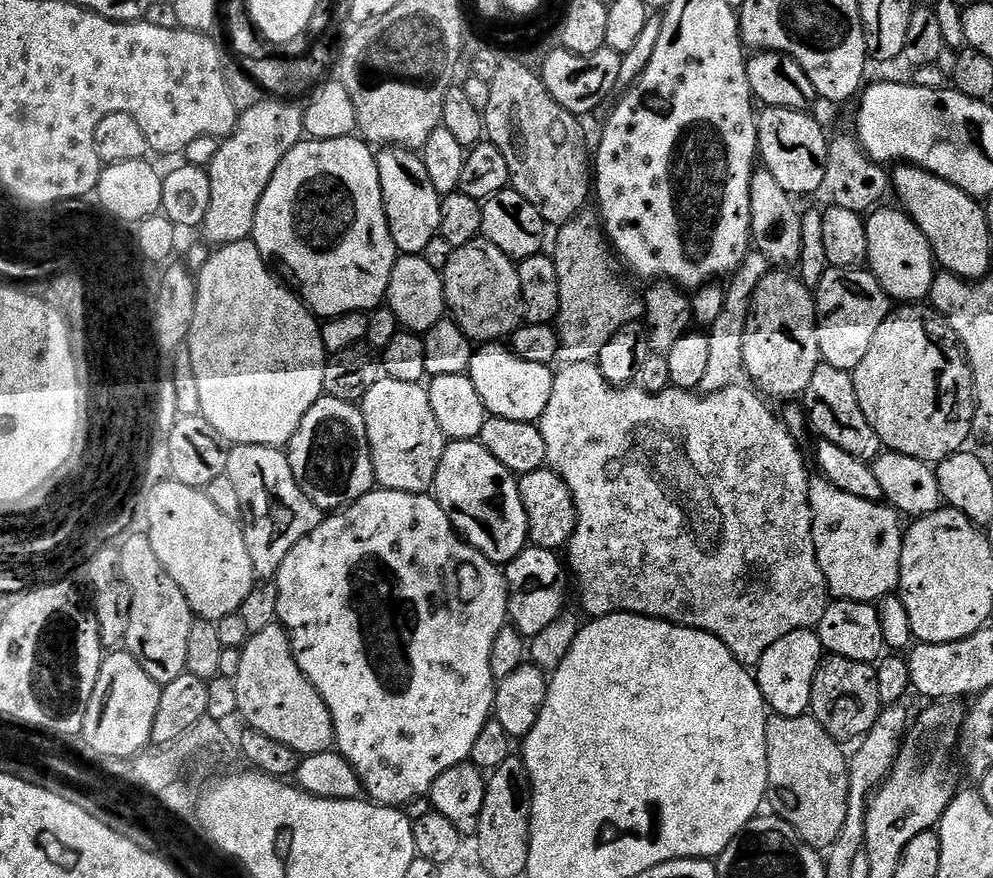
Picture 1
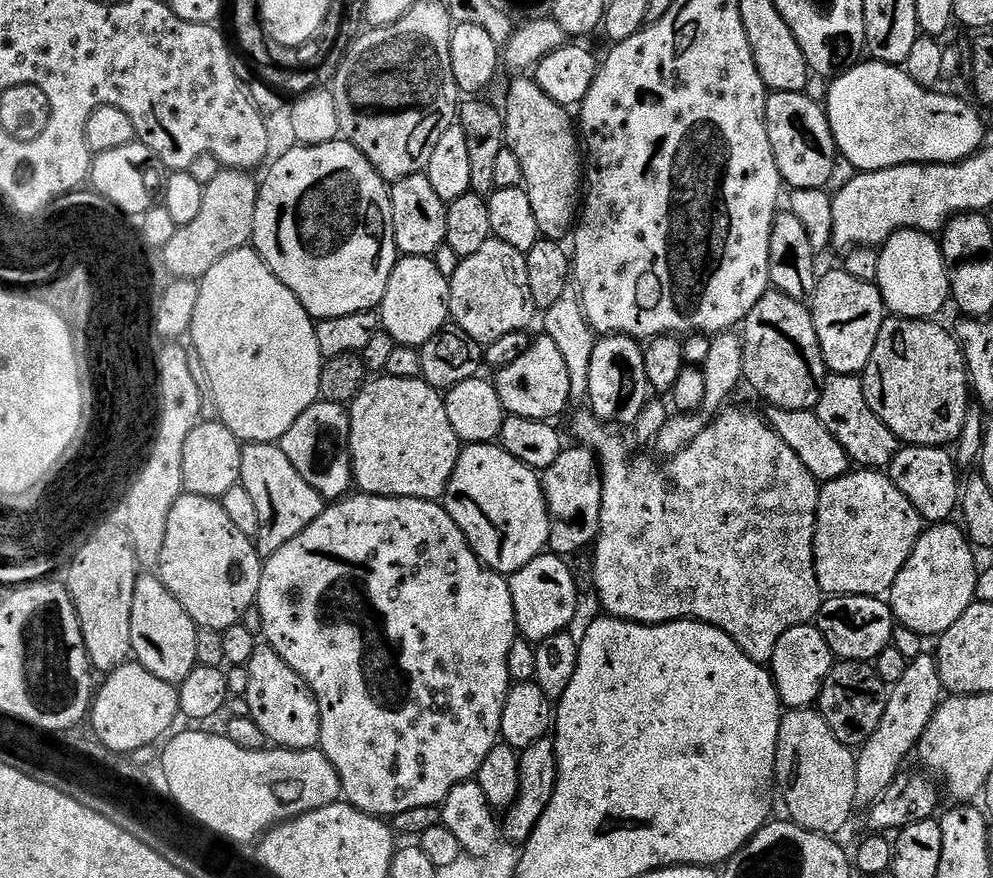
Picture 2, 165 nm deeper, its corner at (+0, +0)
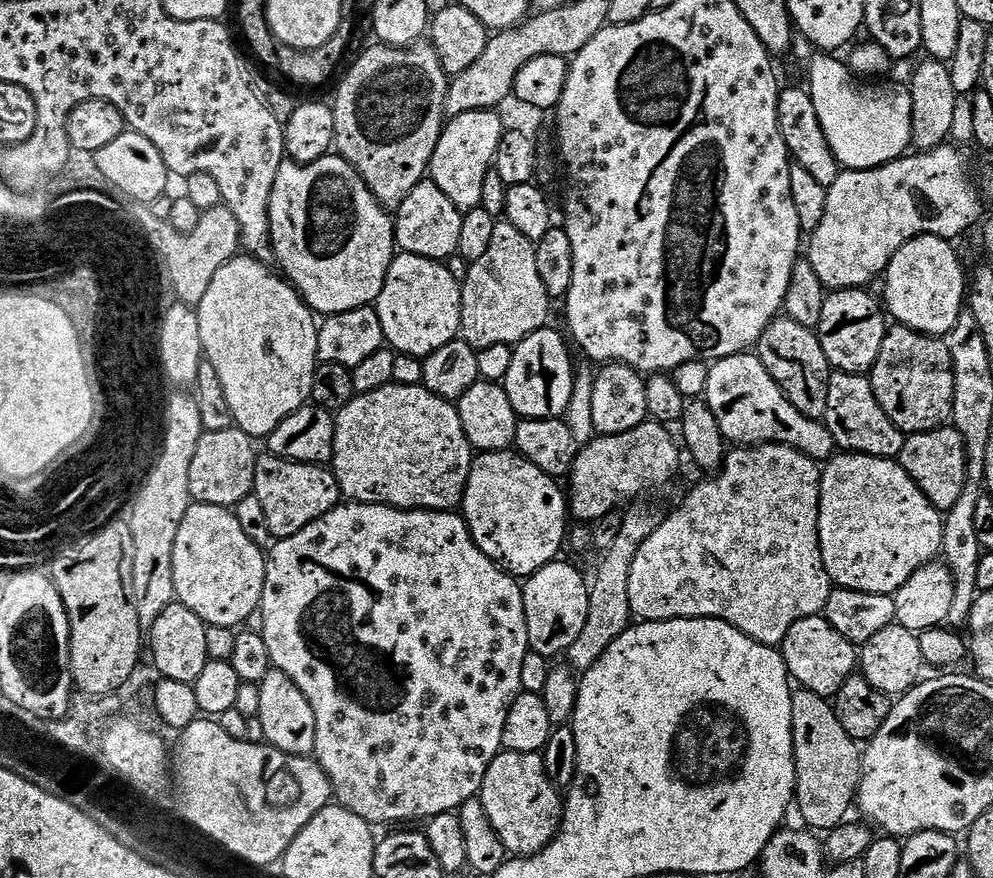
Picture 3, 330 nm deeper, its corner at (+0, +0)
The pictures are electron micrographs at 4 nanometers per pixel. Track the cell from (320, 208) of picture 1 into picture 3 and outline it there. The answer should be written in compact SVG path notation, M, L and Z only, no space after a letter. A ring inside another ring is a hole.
M329 154L309 164L284 163L278 170L278 178L274 178L274 190L270 194L270 234L278 264L280 260L288 283L304 297L304 303L313 313L324 318L375 305L382 294L392 258L398 252L389 209L377 202L354 166L339 154Z

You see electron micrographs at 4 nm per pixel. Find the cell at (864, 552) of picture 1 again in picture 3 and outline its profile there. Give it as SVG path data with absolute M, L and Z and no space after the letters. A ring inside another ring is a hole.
M857 452L833 455L823 465L820 477L820 513L818 538L826 574L836 588L866 594L892 596L922 566L933 563L941 555L944 518L939 510L918 490L914 478L906 474L899 459L874 458Z

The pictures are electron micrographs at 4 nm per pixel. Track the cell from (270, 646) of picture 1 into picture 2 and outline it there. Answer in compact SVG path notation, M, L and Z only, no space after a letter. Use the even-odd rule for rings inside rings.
M258 646L254 650L254 658L246 666L250 674L250 686L247 699L249 702L249 714L265 734L265 738L273 745L281 749L315 749L320 743L320 711L314 694L308 689L308 683L302 679L273 648Z

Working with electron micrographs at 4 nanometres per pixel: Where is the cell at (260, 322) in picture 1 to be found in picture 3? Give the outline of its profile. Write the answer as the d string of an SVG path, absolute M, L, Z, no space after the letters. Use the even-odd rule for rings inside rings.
M247 254L237 255L208 281L206 298L195 309L204 347L203 359L209 360L218 372L235 427L253 438L268 437L294 410L309 403L318 363L317 317L287 279L276 277L272 270Z

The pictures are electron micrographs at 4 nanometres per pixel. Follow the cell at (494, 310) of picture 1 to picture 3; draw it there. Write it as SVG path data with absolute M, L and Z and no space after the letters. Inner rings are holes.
M496 222L486 254L477 261L469 263L466 278L460 285L460 305L462 306L460 336L471 348L477 350L486 346L521 344L526 337L549 323L548 304L550 305L550 298L546 294L546 286L542 286L542 278L538 275L535 243L528 240L526 234L514 230L514 226L506 222Z

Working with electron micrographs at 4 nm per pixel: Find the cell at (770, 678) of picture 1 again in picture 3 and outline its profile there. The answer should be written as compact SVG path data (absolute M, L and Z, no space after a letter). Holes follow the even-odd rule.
M823 615L802 618L790 626L782 645L784 661L788 667L789 677L803 691L813 692L825 698L835 698L845 682L858 668L858 648L851 644Z

